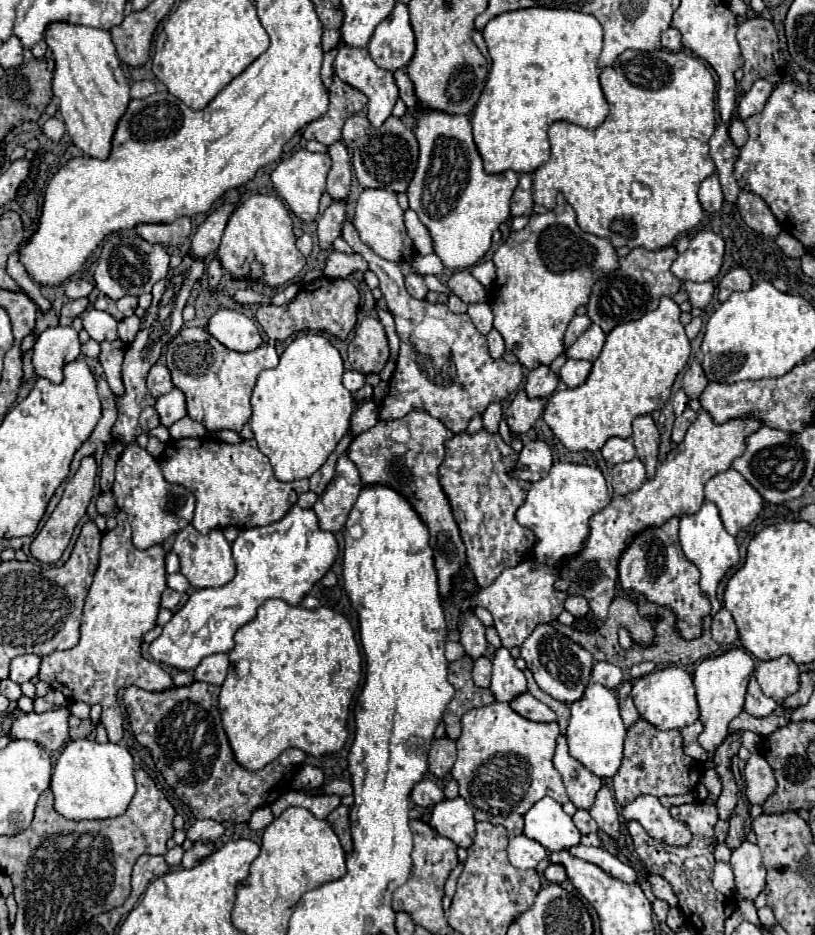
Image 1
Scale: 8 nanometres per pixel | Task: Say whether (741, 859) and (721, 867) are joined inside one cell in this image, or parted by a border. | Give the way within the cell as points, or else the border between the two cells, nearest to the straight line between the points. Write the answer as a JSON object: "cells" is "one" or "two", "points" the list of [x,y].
{"cells":"two","points":[[729,863],[732,867],[735,876],[735,893],[733,893],[733,898]]}

